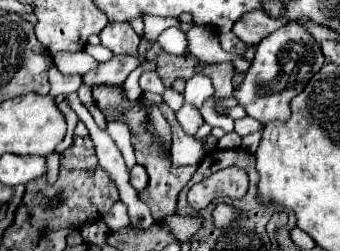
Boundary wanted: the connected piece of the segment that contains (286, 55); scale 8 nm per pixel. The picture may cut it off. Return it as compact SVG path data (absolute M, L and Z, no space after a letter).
M292 19L284 25L284 29L276 29L272 37L266 37L260 41L260 45L256 45L256 57L252 59L250 69L244 73L244 81L234 87L232 95L240 105L244 105L246 113L258 119L262 125L274 119L286 121L290 117L290 99L296 97L300 89L304 89L304 85L320 71L322 63L324 55L320 45L312 41L312 35L302 21Z

